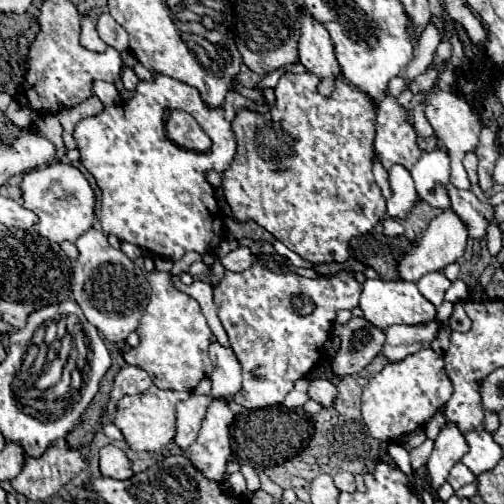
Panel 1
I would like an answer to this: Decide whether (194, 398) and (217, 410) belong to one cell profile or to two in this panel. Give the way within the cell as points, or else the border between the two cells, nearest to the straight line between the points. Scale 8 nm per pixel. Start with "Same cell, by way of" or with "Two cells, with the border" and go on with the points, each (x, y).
Two cells, with the border (185, 451), (194, 442), (194, 439), (197, 437), (197, 434), (201, 429), (202, 419), (205, 417), (206, 414), (206, 407), (210, 404), (210, 397)

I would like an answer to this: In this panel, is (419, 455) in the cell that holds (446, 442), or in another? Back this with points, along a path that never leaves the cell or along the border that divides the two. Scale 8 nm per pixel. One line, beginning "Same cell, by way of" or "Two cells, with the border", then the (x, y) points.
Two cells, with the border (424, 467), (424, 465), (427, 463), (427, 460), (429, 459), (429, 456), (431, 455), (431, 452), (433, 451), (434, 441)

